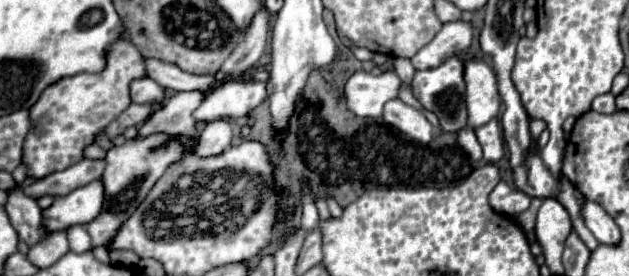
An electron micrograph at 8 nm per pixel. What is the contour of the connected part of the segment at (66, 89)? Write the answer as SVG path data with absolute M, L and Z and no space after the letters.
M126 39L118 41L118 45L110 49L108 65L102 73L80 73L48 87L30 109L32 125L22 145L22 163L28 167L26 175L32 179L42 179L82 161L84 147L94 143L94 137L130 107L130 83L142 77L148 77L144 57Z

